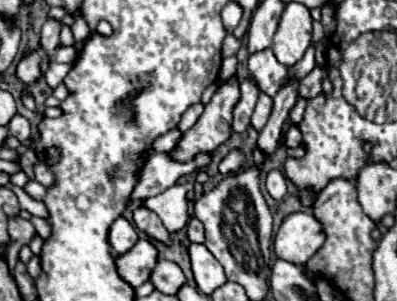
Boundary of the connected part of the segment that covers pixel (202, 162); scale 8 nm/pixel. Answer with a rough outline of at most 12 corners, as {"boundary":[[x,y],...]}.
{"boundary":[[166,152],[146,158],[130,200],[156,196],[180,176],[210,162],[210,154],[190,164],[174,164]]}

